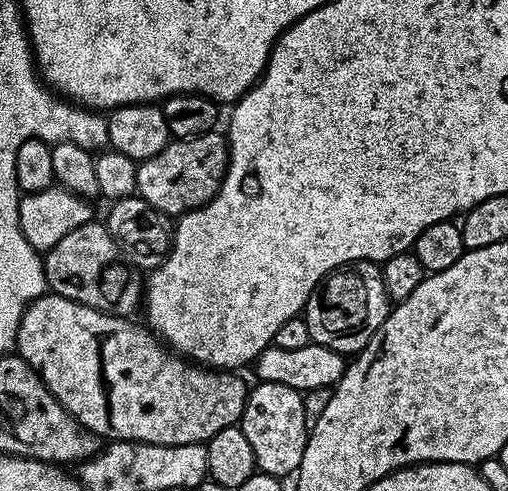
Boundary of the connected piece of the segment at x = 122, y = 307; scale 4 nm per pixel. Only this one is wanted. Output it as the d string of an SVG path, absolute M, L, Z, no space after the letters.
M94 220L83 224L83 228L75 228L75 232L70 232L69 235L63 236L63 240L59 240L59 244L55 244L55 248L44 251L43 261L45 264L45 285L52 293L63 296L67 300L75 300L79 304L83 304L87 308L95 308L99 312L104 314L114 314L116 318L129 318L133 316L133 313L140 311L143 306L143 278L137 275L137 270L133 266L128 266L127 263L121 262L121 253L123 253L122 247L119 245L116 238L113 237L113 233L109 231L108 225L104 221Z

